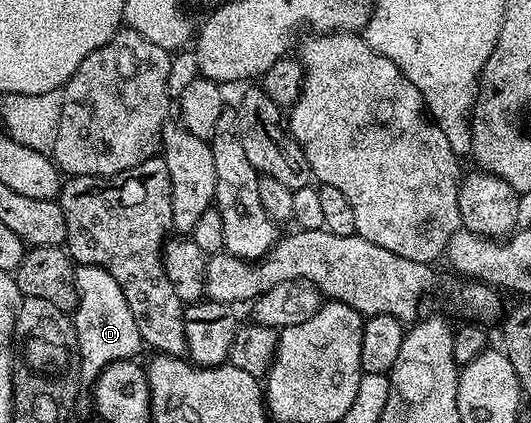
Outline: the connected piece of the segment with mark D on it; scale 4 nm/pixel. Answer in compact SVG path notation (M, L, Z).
M77 266L76 284L78 285L78 305L74 312L76 340L80 346L80 381L84 385L95 384L96 378L114 361L136 359L142 351L138 324L134 322L134 313L126 305L118 281L106 273L106 269Z

